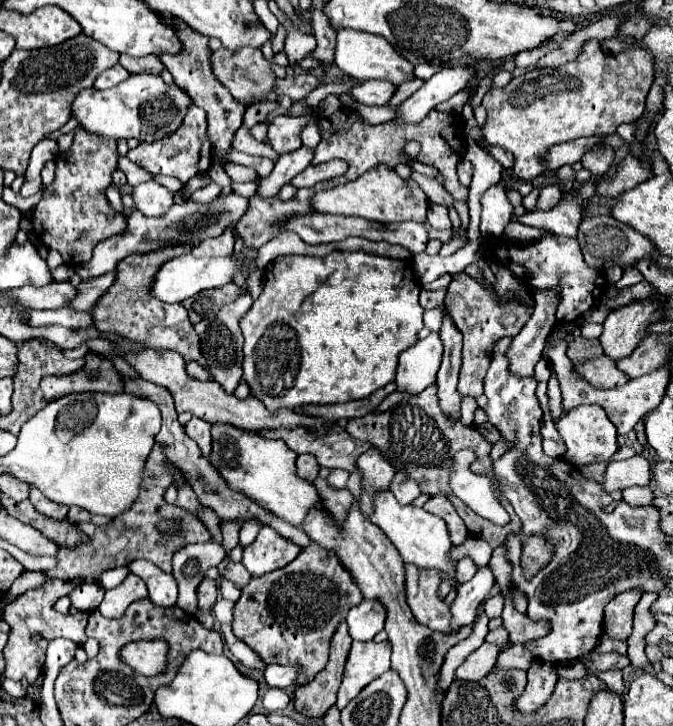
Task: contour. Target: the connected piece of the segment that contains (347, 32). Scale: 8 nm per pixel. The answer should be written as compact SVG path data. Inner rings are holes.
M339 29L337 31L337 45L335 45L335 63L341 71L345 71L349 77L355 79L385 79L391 83L405 83L413 79L413 65L407 59L401 59L385 39L379 35L353 31L353 29Z

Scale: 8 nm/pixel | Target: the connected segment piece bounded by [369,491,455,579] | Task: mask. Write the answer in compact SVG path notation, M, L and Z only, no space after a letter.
M379 491L373 499L373 511L369 513L369 521L391 539L399 555L405 563L413 563L417 567L429 567L439 569L441 577L445 579L451 569L455 569L453 563L449 563L449 549L453 547L449 541L447 525L441 517L427 513L423 507L415 505L399 505L391 491Z

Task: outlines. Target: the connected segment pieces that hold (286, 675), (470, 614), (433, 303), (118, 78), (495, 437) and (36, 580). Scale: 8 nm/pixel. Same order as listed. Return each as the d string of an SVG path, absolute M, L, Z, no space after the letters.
M269 665L265 667L265 681L269 687L289 689L293 685L293 675L299 673L297 667L281 667L281 665Z
M479 567L475 577L463 585L457 587L457 597L451 603L451 625L447 635L459 633L465 625L471 625L475 621L475 609L485 599L489 589L493 587L495 577L489 567Z
M447 289L421 291L421 305L423 305L425 309L433 309L433 307L437 307L437 305L441 305L441 303L443 303L445 293L447 293Z
M117 63L117 65L113 65L111 69L103 71L103 73L95 79L93 87L95 87L95 89L109 89L109 87L119 85L125 77L129 77L129 71L125 71L125 69Z
M489 423L476 425L476 428L485 436L485 438L494 445L501 439L500 433Z
M25 570L11 585L7 592L3 603L8 603L25 591L40 587L45 582L45 573L41 571L27 571Z

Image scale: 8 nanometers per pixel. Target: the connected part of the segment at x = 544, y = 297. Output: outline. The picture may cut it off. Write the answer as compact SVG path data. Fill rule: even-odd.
M543 291L535 293L535 311L531 319L523 325L523 329L513 337L511 347L507 349L509 359L509 373L515 377L533 377L535 363L543 357L545 339L551 333L557 309L557 293Z

